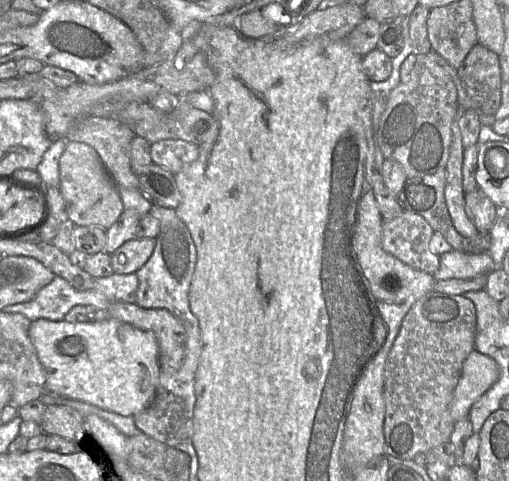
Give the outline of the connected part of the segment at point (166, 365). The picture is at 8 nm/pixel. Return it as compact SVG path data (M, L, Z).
M125 302L112 303L107 312L111 318L152 332L159 346L160 371L177 372L185 353L186 331L175 316L166 309L142 308Z

